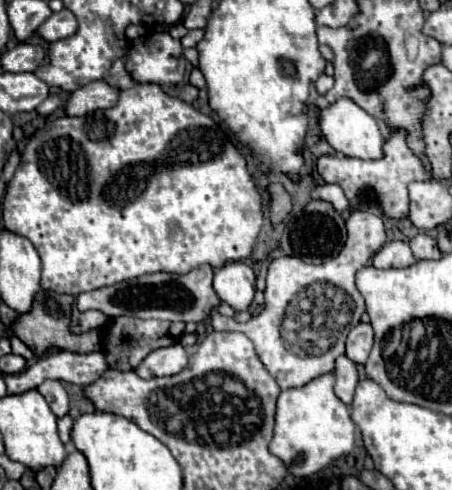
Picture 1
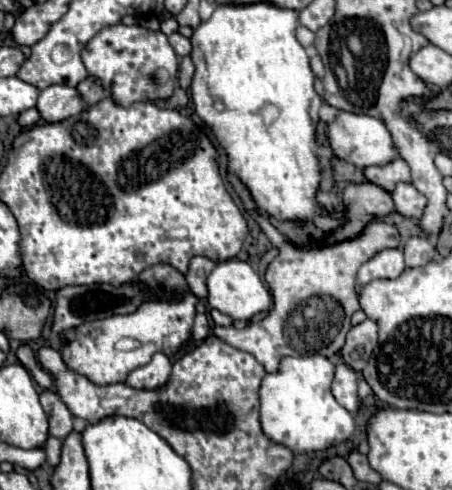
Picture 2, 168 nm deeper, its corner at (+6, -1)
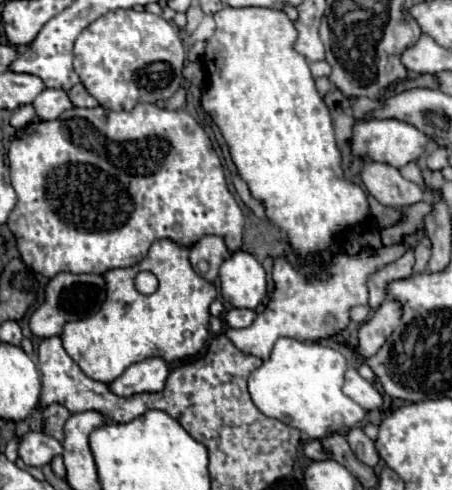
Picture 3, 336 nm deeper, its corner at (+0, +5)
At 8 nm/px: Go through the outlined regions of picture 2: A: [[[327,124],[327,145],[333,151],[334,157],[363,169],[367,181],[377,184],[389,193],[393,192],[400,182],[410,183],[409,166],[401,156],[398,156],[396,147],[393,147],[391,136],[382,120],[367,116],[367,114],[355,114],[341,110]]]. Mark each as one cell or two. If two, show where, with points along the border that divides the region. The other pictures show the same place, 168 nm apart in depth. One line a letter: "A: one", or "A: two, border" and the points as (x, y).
A: two, border (397, 156), (383, 165), (368, 165), (363, 169)

